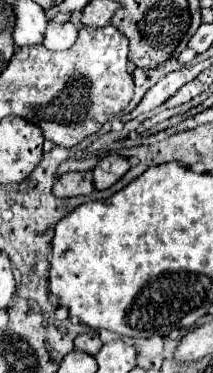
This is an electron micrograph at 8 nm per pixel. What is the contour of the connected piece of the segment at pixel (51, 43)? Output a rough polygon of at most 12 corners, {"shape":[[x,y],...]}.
{"shape":[[49,22],[43,46],[67,50],[77,40],[75,24]]}

